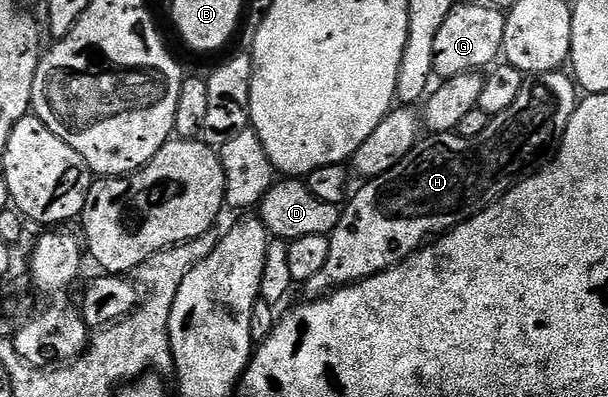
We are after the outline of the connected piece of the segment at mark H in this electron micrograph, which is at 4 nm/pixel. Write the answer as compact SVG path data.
M560 70L552 71L551 73L543 73L542 75L534 75L526 78L523 89L519 89L519 97L515 97L515 101L511 104L511 109L492 116L487 125L487 129L483 129L483 133L479 133L479 137L464 139L455 133L437 133L429 137L433 139L422 138L417 146L414 147L413 151L407 153L407 157L403 157L403 161L399 161L399 165L395 165L395 169L391 169L387 173L383 173L374 179L362 182L360 184L361 188L359 188L354 195L352 192L351 198L344 204L339 225L333 230L332 235L329 236L329 240L331 241L331 257L327 257L326 263L323 264L323 270L320 271L317 276L311 277L311 281L307 281L303 285L303 291L309 294L306 296L324 297L328 295L330 291L335 291L339 287L344 287L351 283L358 283L361 279L383 273L387 269L391 269L395 264L403 262L404 259L412 255L414 251L420 251L423 244L430 237L440 237L444 235L446 231L451 230L453 227L458 227L463 221L475 217L480 211L490 207L497 199L502 199L515 184L520 183L523 179L528 179L529 176L544 167L545 164L550 162L553 156L556 155L557 150L561 148L561 142L565 136L567 125L571 121L571 113L575 113L578 102L579 88L572 74Z

